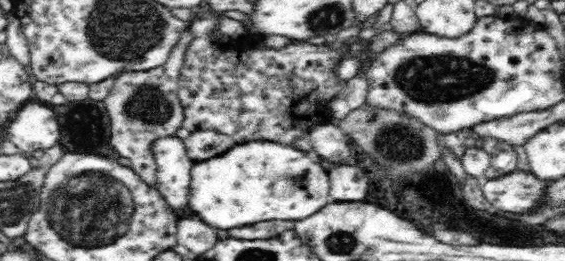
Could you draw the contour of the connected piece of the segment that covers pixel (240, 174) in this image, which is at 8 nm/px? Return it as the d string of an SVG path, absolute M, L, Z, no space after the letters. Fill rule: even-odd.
M261 140L233 146L221 156L193 162L187 208L217 230L273 218L305 218L329 203L328 172L311 152Z

